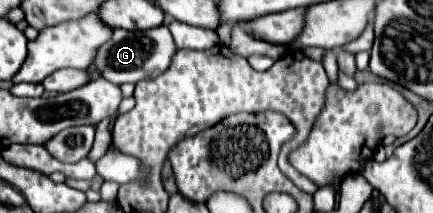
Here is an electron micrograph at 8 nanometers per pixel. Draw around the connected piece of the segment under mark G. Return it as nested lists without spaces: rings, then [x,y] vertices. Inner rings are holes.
[[[166,25],[148,29],[148,31],[116,29],[112,33],[112,39],[106,41],[104,45],[100,45],[100,49],[96,51],[94,67],[104,79],[108,79],[116,85],[138,83],[142,79],[158,77],[162,71],[166,71],[174,53],[176,53],[176,45],[174,45],[174,39]]]

